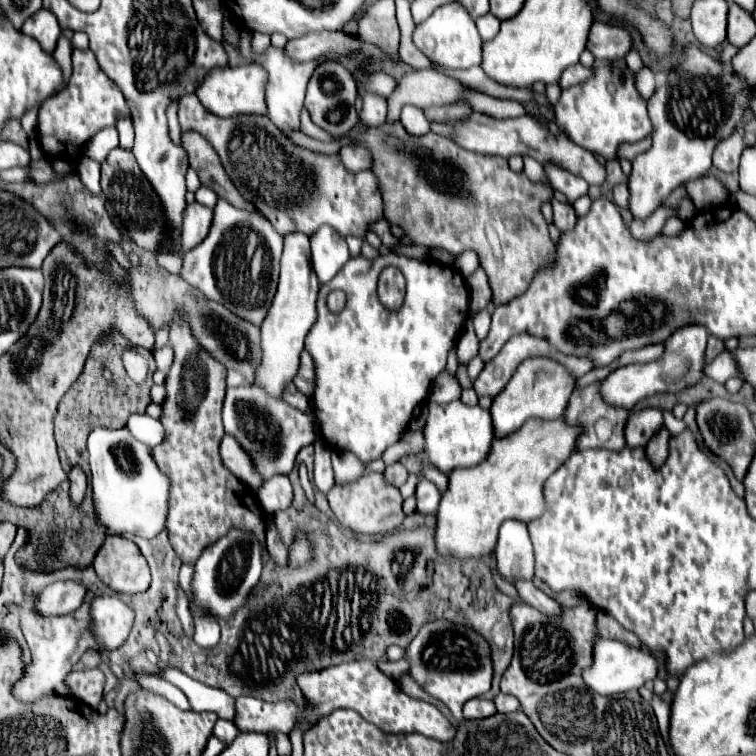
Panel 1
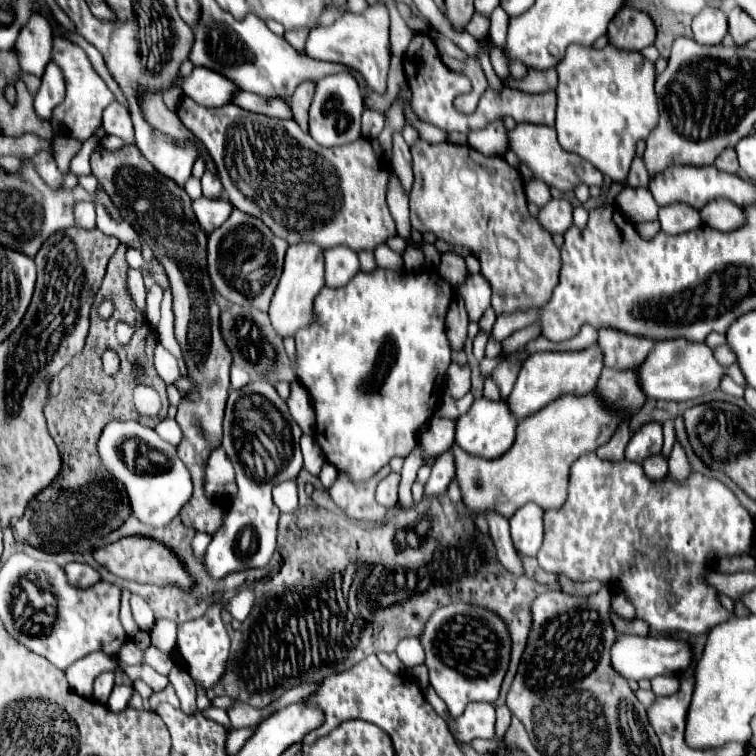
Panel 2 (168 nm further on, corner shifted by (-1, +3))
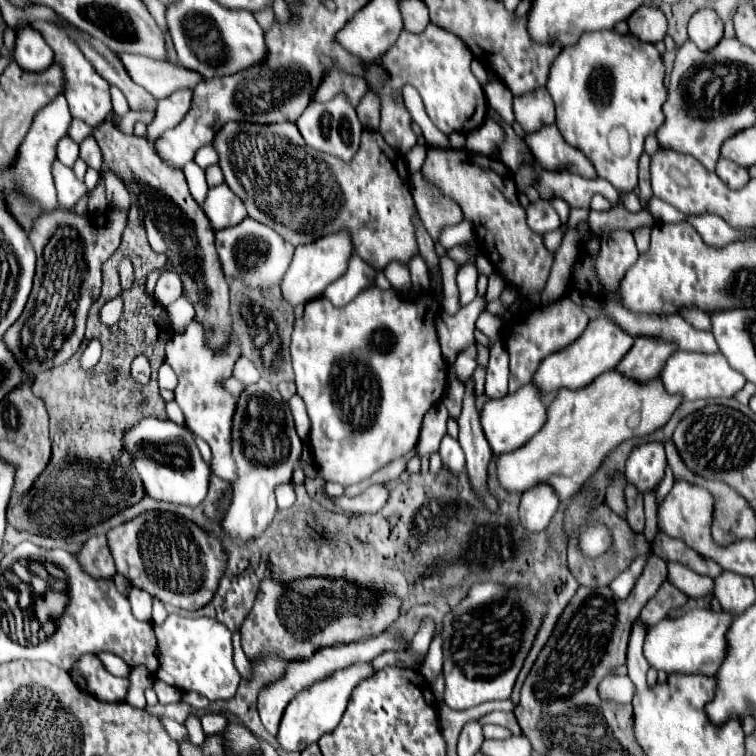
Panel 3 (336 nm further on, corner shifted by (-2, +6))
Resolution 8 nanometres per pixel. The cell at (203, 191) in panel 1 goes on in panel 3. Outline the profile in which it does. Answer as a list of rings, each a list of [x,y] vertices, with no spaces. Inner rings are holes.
[[[218,164],[206,168],[206,182],[208,182],[210,188],[212,188],[212,186],[218,186],[218,184],[224,182],[224,174],[222,174],[222,170],[220,170]]]

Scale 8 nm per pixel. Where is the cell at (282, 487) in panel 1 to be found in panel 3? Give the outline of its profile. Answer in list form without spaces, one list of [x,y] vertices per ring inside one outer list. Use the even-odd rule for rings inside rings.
[[[284,484],[284,486],[278,486],[276,488],[276,504],[278,504],[278,510],[286,510],[294,504],[296,496],[294,496],[294,488],[292,484]]]

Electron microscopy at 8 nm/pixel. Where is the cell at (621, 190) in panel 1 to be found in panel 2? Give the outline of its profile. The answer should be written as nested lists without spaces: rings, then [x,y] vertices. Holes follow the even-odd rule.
[[[623,187],[615,197],[615,207],[631,221],[643,223],[657,219],[657,201],[645,187]]]

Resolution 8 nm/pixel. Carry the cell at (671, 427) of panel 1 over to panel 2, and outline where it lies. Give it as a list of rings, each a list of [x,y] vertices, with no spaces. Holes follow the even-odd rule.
[[[675,441],[673,449],[671,449],[671,455],[669,455],[669,473],[673,479],[681,481],[681,479],[687,479],[691,467],[687,463],[687,457],[685,457],[685,451],[681,447],[679,441]]]

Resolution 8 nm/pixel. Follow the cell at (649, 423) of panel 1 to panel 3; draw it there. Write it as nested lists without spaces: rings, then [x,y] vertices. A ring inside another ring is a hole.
[[[648,442],[632,450],[626,460],[626,482],[632,484],[640,494],[654,492],[666,472],[664,444]]]

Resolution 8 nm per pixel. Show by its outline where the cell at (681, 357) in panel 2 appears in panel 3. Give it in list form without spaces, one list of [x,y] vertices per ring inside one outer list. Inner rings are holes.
[[[674,352],[662,374],[660,374],[664,386],[672,394],[682,394],[684,400],[702,400],[702,398],[732,398],[736,392],[740,392],[746,384],[746,378],[732,370],[726,358],[718,354],[700,354],[700,352]]]

